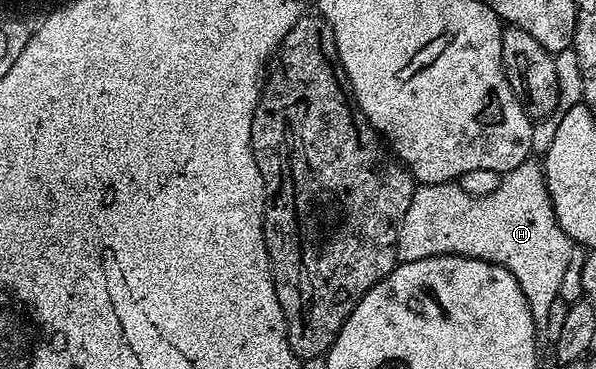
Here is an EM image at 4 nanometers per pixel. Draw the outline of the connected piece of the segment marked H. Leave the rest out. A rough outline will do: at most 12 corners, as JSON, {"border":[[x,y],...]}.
{"border":[[539,163],[494,194],[420,184],[397,261],[472,256],[514,274],[554,346],[574,242]]}

